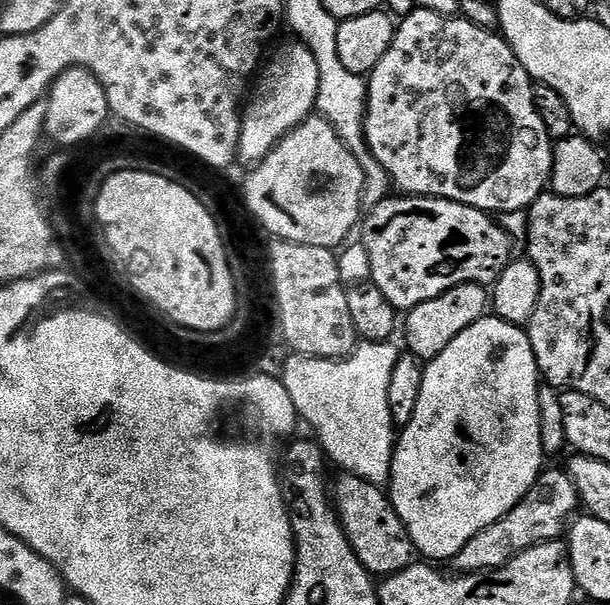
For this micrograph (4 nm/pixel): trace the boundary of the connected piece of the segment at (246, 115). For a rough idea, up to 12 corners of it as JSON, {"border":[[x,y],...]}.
{"border":[[281,45],[239,121],[238,159],[262,162],[316,111],[317,61]]}

